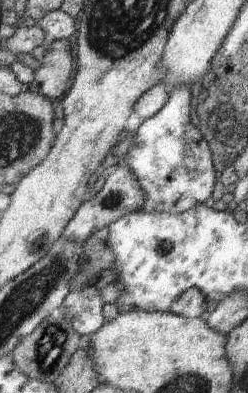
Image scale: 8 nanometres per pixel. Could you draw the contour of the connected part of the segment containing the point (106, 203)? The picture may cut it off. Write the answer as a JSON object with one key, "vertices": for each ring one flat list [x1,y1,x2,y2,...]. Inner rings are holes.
{"vertices":[[127,166,112,167,104,183,104,187,93,195,92,199,84,201,77,208,71,221,64,227,62,237,66,240,77,242,83,247,84,243,95,230,103,230,114,221,121,219,125,214,139,210,145,199,147,199,146,194]]}

